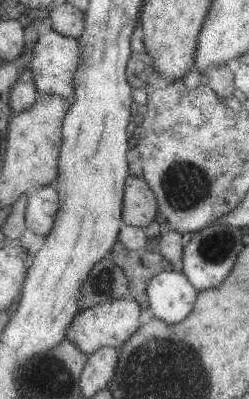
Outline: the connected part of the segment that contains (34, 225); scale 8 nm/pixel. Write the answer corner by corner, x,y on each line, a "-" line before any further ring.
52,183
42,185
40,189
32,191
28,201
26,201
24,227
34,235
46,237
50,227
52,227
52,223
54,223
56,209
58,209
56,187

